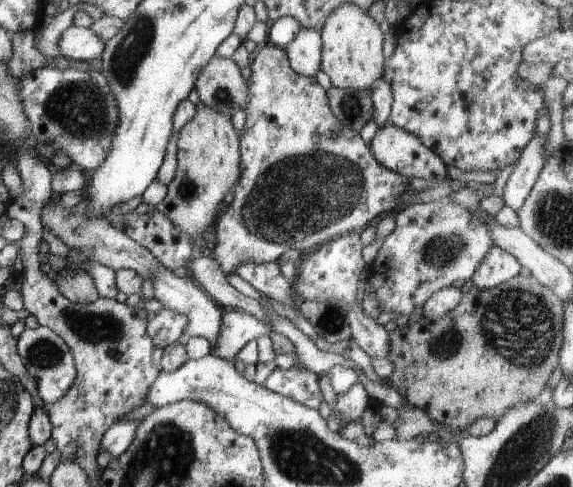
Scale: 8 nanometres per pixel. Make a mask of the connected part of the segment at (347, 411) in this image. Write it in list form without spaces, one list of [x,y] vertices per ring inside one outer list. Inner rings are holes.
[[[357,382],[346,393],[337,395],[337,401],[331,407],[332,415],[327,420],[330,431],[340,432],[342,421],[347,423],[361,421],[363,413],[367,409],[370,397],[366,389]]]

